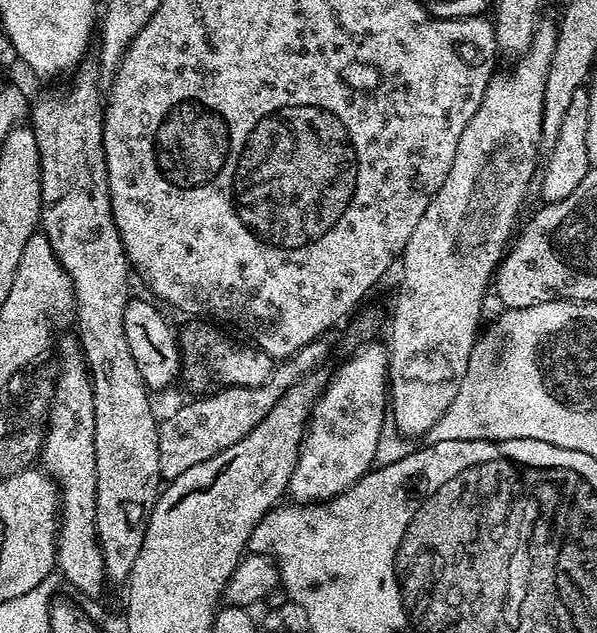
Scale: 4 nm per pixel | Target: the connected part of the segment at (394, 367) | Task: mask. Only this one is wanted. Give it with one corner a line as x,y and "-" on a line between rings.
540,22
532,35
530,49
513,62
516,64
512,72
509,75
493,74
478,113
470,117
470,125
466,125
458,141
458,153
454,153
454,165
450,165
450,173
446,173
442,189
438,189
434,201
426,205
422,221
418,221
410,241
406,241
402,256
404,272
400,275
400,288
396,291
396,304
392,307
392,336
386,339
390,419
396,422
395,430
401,436
427,436
442,413
450,409
450,401
458,397
462,377
466,377
470,353
481,330
480,310
484,307
484,294
487,291
489,294
496,269
513,238
516,217
528,195
528,186
538,175
536,158
540,151
542,155
542,109
550,57
554,57
556,29
555,22

